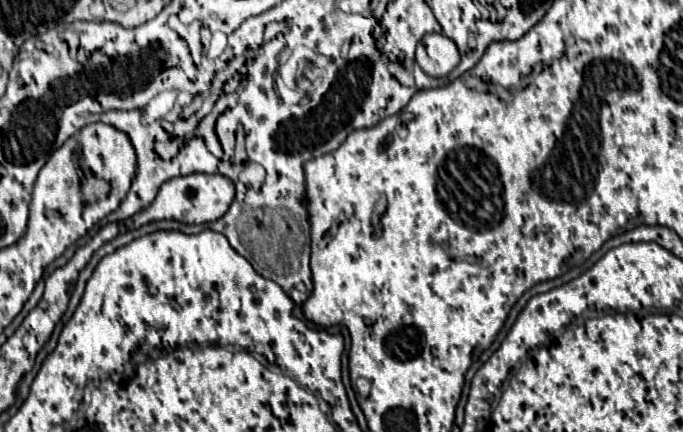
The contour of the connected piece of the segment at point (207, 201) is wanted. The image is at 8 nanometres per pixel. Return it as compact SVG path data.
M195 172L189 176L167 180L159 188L151 206L133 216L133 224L135 224L135 228L141 228L143 224L153 222L153 220L179 220L179 222L187 222L187 224L215 222L229 210L233 198L235 198L235 184L227 176Z

